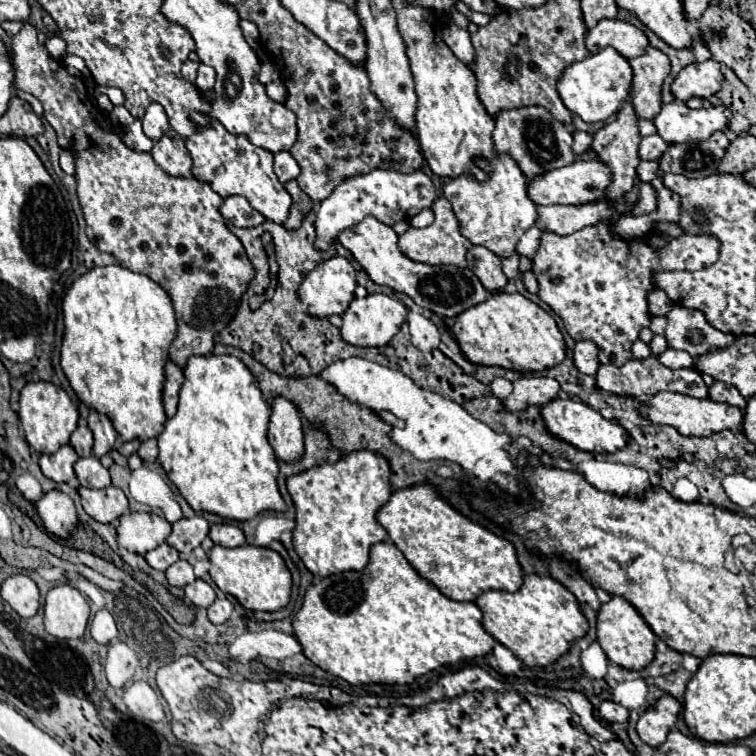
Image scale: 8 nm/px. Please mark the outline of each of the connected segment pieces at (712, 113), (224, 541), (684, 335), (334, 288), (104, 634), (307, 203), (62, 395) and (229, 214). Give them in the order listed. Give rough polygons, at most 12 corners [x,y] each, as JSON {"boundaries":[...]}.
{"boundaries":[[[671,102],[653,124],[667,144],[703,142],[729,128],[723,104]],[[237,524],[211,526],[209,538],[229,548],[245,544]],[[673,306],[667,314],[669,348],[693,358],[735,342],[703,312]],[[343,256],[303,278],[299,300],[311,316],[343,314],[357,288]],[[107,610],[93,616],[91,636],[99,644],[117,638],[117,626]],[[297,180],[285,184],[293,204],[287,230],[299,228],[311,212],[313,200],[299,188]],[[25,384],[17,414],[39,454],[69,444],[79,418],[67,392]],[[227,196],[221,216],[239,228],[259,226],[265,218],[243,196]]]}

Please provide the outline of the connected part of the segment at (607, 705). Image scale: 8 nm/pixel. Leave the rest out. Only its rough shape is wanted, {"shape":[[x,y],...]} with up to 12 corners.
{"shape":[[611,700],[599,706],[607,722],[627,722],[629,710]]}

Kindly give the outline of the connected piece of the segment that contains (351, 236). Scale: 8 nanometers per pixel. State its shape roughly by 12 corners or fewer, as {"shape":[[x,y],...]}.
{"shape":[[367,216],[339,242],[375,284],[457,316],[489,292],[469,268],[407,258]]}

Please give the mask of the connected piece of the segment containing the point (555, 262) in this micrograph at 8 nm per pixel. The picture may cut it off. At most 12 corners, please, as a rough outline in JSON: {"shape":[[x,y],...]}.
{"shape":[[543,232],[537,296],[599,362],[631,358],[655,270],[701,270],[713,236]]}

